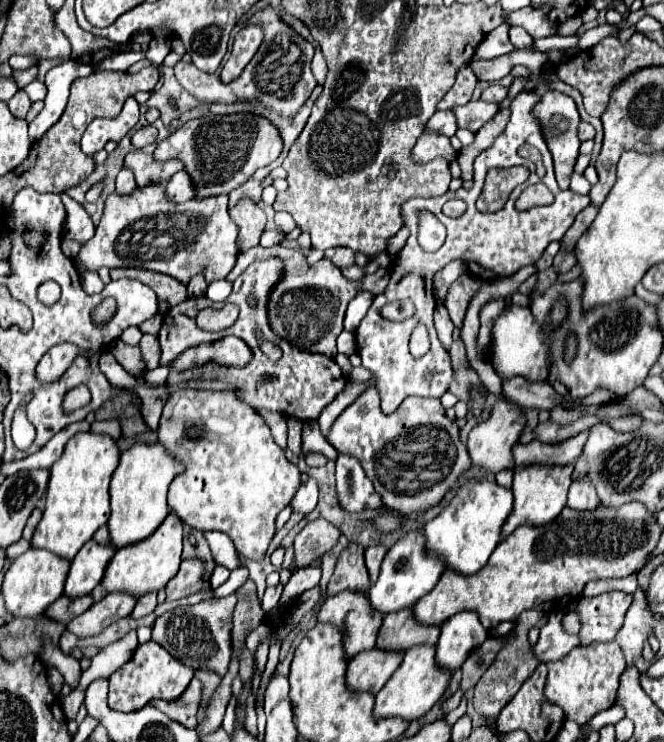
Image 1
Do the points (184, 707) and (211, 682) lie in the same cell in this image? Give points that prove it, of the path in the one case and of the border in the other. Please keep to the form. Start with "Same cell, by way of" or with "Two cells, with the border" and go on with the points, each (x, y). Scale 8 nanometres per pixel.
Two cells, with the border (195, 676), (198, 679), (200, 679), (200, 681), (203, 683), (203, 697), (201, 707), (197, 712), (197, 718), (199, 719), (199, 721)

